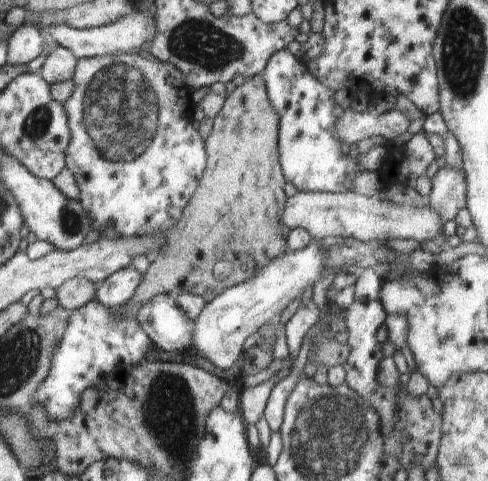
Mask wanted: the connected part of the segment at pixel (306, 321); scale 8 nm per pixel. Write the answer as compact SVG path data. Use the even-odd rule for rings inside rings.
M312 299L298 307L285 326L290 358L295 359L298 356L304 336L320 320L321 309L314 304Z

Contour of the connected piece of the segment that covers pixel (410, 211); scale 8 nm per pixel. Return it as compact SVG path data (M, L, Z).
M296 191L294 196L287 197L280 222L290 229L306 229L316 241L324 240L328 236L342 236L344 239L356 238L364 243L377 240L382 246L387 246L392 239L415 240L420 244L424 240L434 240L443 232L444 225L438 213L427 203L423 207L400 206L386 199L379 199L377 194L365 197L351 191Z

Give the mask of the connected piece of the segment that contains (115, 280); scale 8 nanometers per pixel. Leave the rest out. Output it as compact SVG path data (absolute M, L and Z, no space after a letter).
M130 264L107 276L96 290L96 300L104 306L116 310L120 308L135 291L142 278L138 264Z

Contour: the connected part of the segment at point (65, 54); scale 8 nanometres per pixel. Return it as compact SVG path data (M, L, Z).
M63 46L51 50L38 74L49 84L61 83L73 78L78 59Z

